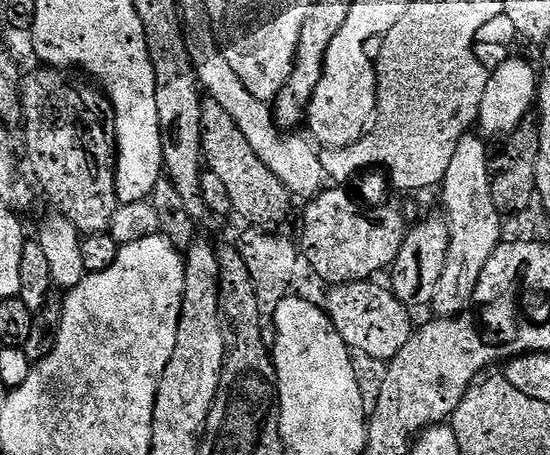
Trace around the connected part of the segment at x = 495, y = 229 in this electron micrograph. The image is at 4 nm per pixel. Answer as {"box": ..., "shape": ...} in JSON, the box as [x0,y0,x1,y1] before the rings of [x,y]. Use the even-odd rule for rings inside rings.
{"box":[430,135,502,318],"shape":[[[466,135],[458,143],[458,151],[454,151],[454,159],[450,159],[450,168],[446,170],[442,182],[443,212],[450,231],[450,247],[446,255],[446,267],[442,267],[442,279],[438,279],[438,291],[434,291],[430,306],[431,312],[436,312],[433,314],[437,318],[457,317],[472,305],[472,296],[478,287],[482,267],[486,267],[486,259],[490,259],[490,255],[494,255],[494,251],[502,243],[502,214],[492,198],[488,174],[490,149],[488,153],[483,136],[472,136]]]}

